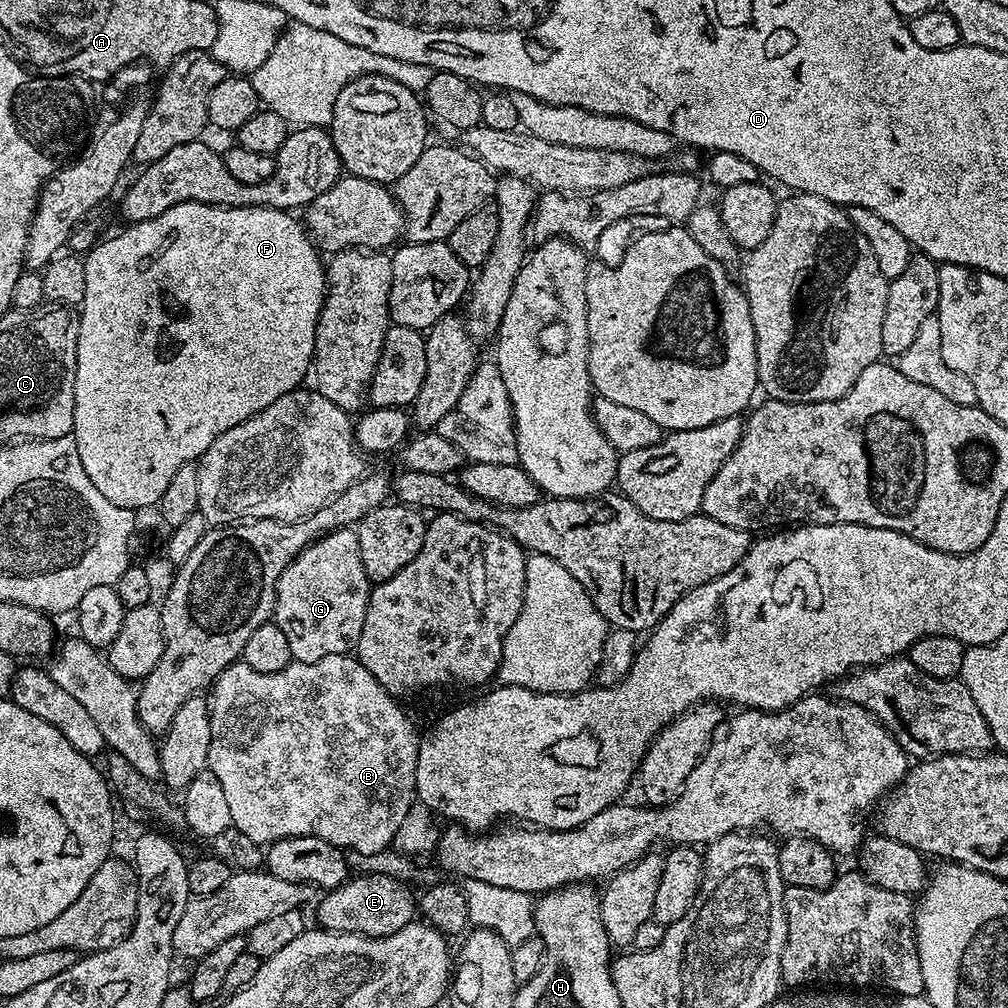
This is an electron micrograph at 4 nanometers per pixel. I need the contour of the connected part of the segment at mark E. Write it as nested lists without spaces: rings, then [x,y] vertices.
[[[356,874],[338,887],[325,891],[320,904],[319,927],[330,932],[356,932],[361,936],[389,936],[411,924],[418,912],[413,889],[386,874]]]

